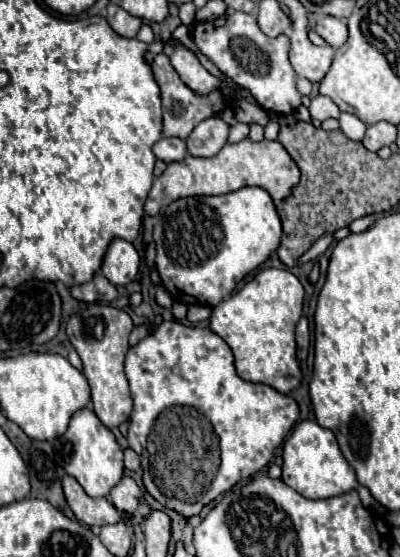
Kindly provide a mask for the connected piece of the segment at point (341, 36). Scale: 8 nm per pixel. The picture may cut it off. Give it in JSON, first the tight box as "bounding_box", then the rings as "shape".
{"bounding_box":[316,17,348,47],"shape":[[[320,17],[316,23],[316,33],[330,45],[330,47],[342,47],[348,39],[348,27],[342,19]]]}

